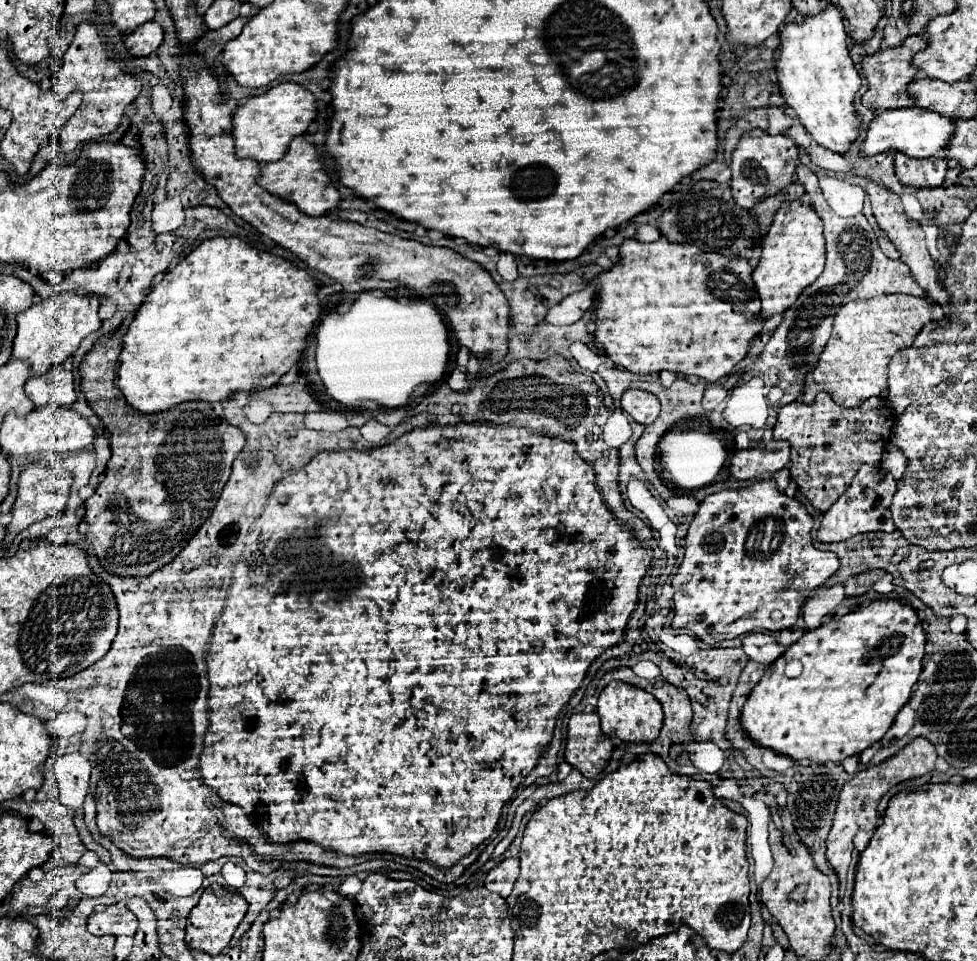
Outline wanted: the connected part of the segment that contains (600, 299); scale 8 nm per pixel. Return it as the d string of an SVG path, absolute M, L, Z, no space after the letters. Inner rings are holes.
M661 237L659 241L655 243L641 243L641 241L635 241L635 239L625 239L619 247L619 253L621 253L621 261L615 263L611 269L595 275L587 285L589 287L595 287L595 311L593 311L593 323L595 323L595 341L603 347L605 355L621 369L625 371L631 371L631 373L659 373L659 371L671 371L671 373L679 373L679 375L697 375L697 377L703 377L705 381L709 383L715 383L719 381L721 377L729 375L731 369L747 355L749 351L749 343L751 339L761 331L761 325L763 325L763 319L757 317L759 309L761 309L761 301L759 301L759 295L755 291L755 285L751 281L751 265L747 259L739 257L739 259L729 259L729 257L723 257L723 255L715 255L715 253L703 253L699 251L699 247L693 247L693 245L685 245L685 243L669 243L665 237Z

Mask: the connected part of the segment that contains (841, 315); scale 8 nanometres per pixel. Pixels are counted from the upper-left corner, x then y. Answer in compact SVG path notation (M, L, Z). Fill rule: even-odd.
M891 293L845 303L835 313L833 333L819 355L819 363L807 373L801 401L813 403L819 391L827 391L839 405L857 407L865 399L879 395L887 387L887 365L891 357L911 345L919 329L931 319L945 319L945 311L939 303L925 297Z

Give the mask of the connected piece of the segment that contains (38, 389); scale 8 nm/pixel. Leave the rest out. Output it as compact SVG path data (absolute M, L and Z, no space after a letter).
M55 365L45 375L29 377L25 383L25 395L35 403L35 409L51 403L71 407L77 399L73 373L63 365Z

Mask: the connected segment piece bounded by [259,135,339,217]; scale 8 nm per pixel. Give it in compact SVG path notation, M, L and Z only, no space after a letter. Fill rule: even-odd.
M299 135L291 141L283 159L261 165L259 185L263 185L275 197L291 199L291 203L295 203L307 215L313 215L313 217L325 215L325 213L329 213L331 209L337 207L339 191L335 187L331 187L329 175L325 173L325 169L323 171L321 169L323 169L323 165L319 163L319 157L317 157L317 151L315 151L313 143L309 143L303 135Z

